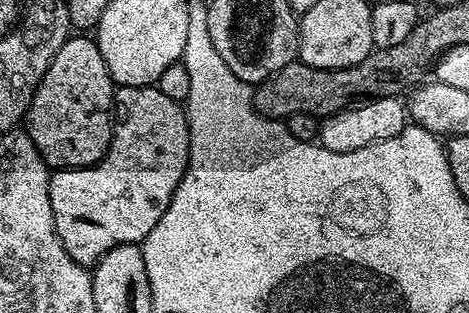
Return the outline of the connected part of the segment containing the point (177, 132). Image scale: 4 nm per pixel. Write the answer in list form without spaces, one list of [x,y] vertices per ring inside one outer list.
[[[156,85],[118,87],[114,92],[110,147],[99,163],[91,167],[58,169],[50,177],[50,200],[56,221],[56,233],[75,263],[93,265],[114,247],[125,243],[141,244],[166,215],[168,205],[190,165],[190,125],[179,100],[164,97]]]

